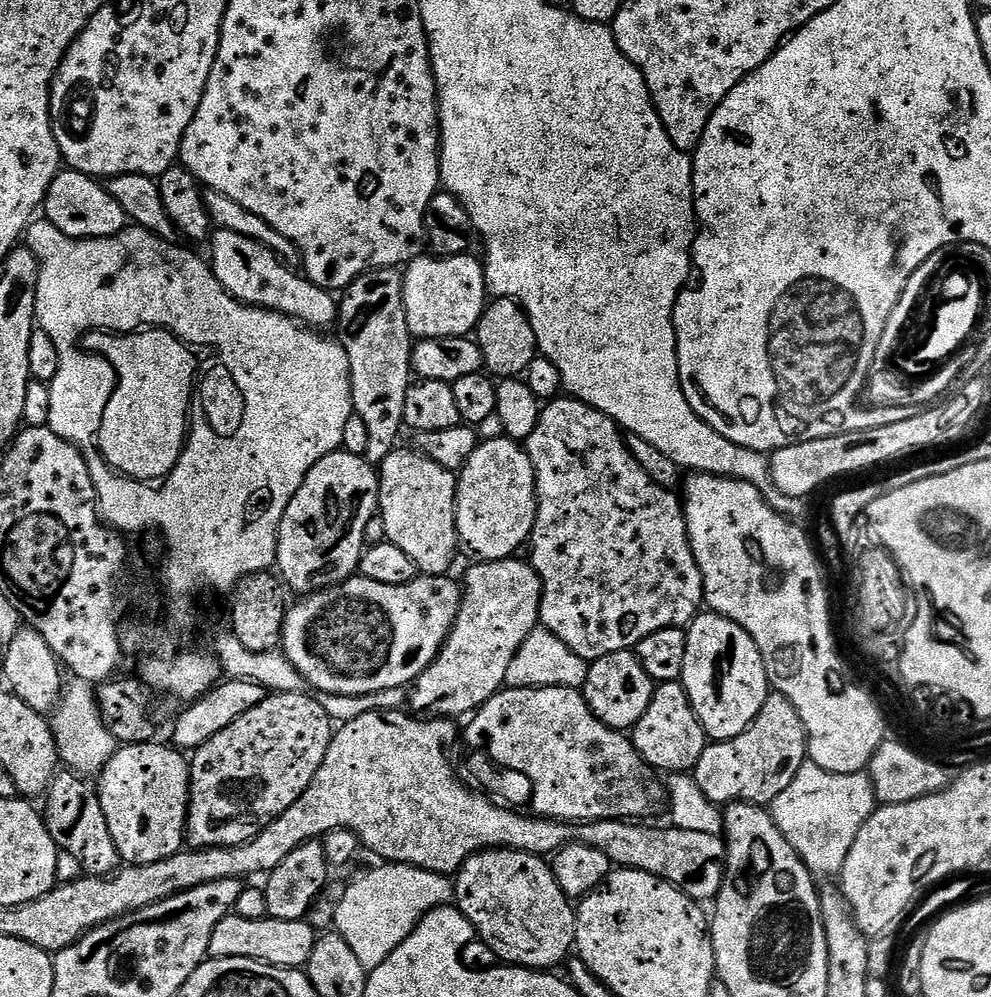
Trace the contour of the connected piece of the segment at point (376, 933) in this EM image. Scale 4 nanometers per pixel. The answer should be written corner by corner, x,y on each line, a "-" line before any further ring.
395,862
383,866
350,885
336,908
335,931
358,954
358,962
369,970
379,966
412,933
420,919
433,908
441,907
450,896
449,881
447,884
439,872

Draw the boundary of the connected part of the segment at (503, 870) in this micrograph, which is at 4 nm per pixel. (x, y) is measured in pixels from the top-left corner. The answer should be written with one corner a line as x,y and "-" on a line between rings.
485,850
477,855
469,856
468,861
464,863
463,868
460,869
458,875
454,880
454,900
458,905
465,918
472,924
475,935
480,935
482,939
488,943
488,948
497,956
497,961
503,962
508,966
519,966
522,968
535,968
537,970
552,970
555,964
560,964
568,956
568,951
573,951
576,942
576,912
570,905
569,897
564,895
563,890
558,886
555,874
552,873
551,867
547,863
544,864
539,855
531,852
518,852
515,850

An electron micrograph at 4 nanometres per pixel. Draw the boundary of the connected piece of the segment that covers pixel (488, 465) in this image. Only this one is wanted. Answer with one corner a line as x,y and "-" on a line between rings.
511,438
477,443
474,454
458,473
456,482
456,534
461,549
473,552
480,562
515,557
520,547
529,543
536,524
536,471
527,451

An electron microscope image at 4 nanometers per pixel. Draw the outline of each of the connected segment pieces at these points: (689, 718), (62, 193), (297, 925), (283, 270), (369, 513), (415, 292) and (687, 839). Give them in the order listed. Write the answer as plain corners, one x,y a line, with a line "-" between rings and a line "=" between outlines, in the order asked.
664,682
653,691
650,706
644,717
634,725
630,739
645,764
653,769
665,768
668,774
684,774
695,769
706,747
706,733
688,701
683,683
=
61,170
44,196
42,212
46,219
62,234
71,240
101,240
107,236
117,236
126,227
126,217
122,206
108,192
99,179
88,176
85,172
=
235,914
225,916
222,922
212,932
210,938
209,953
216,958
250,958
251,960
263,960
266,964
273,964
275,968
298,968
303,969
312,957
312,951
318,939
318,932
308,925
307,919
302,920
247,920
=
216,228
211,233
212,256
210,263
212,272
222,282
224,289
236,297
241,304
250,304
254,308
266,308
269,312
281,312
283,316
291,316
293,320
313,329
328,330
338,320
338,300
329,289
319,288
311,280
305,278
299,271
284,264
266,246
254,242
250,238
242,238
242,234
234,234
225,228
=
343,450
326,454
326,458
306,474
298,494
294,494
290,506
286,506
286,514
282,514
275,567
285,585
293,593
320,594
357,575
366,547
366,524
377,515
379,507
377,469
365,457
=
472,254
424,259
411,261
403,273
406,326
410,334
417,341
471,337
490,296
483,263
=
619,819
601,820
589,823
580,832
579,839
585,844
591,844
597,848
603,848
613,865
624,870
635,870
637,872
649,872
652,876
658,876
675,884
681,889
685,896
697,902
715,901
724,885
726,875
726,844
720,836
711,836
708,833
686,832
675,826
668,828
656,828
651,832
648,828
635,828
635,823
621,822

